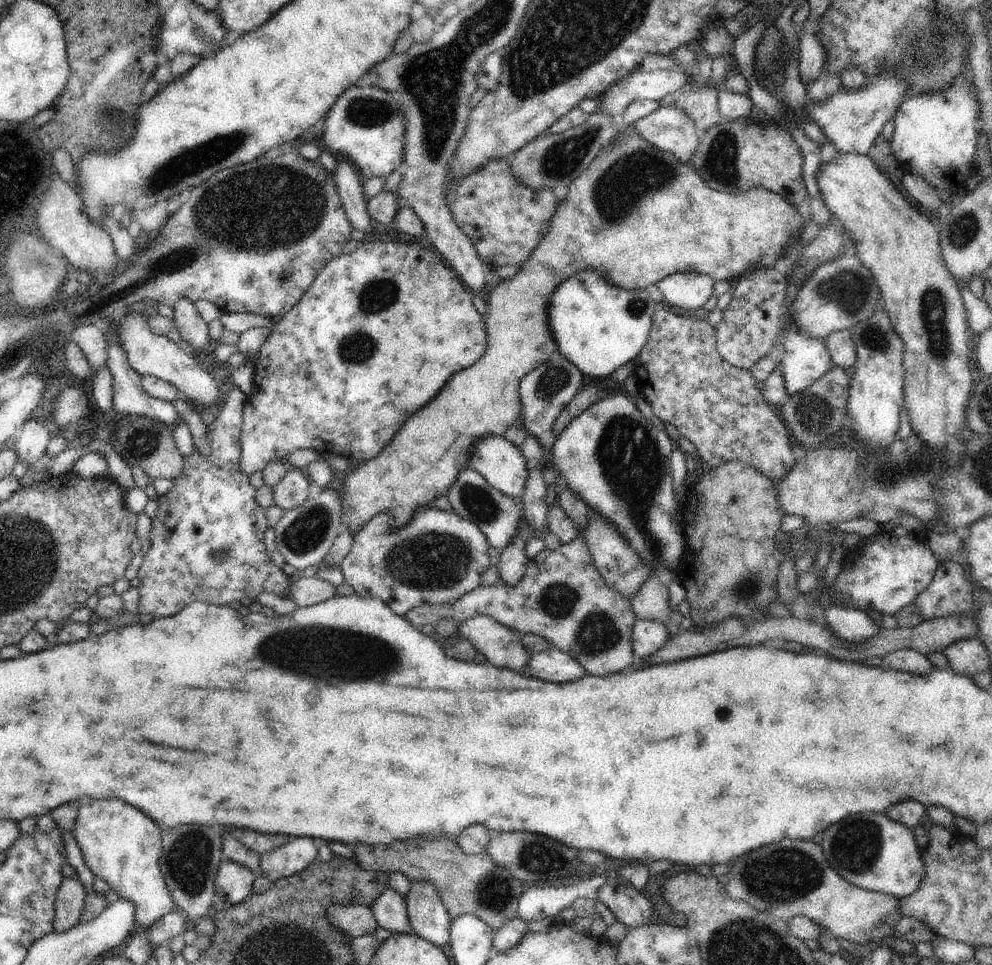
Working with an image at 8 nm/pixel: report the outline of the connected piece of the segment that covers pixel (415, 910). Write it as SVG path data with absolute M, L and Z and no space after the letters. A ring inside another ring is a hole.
M412 881L404 896L414 935L442 947L449 937L452 917L432 881Z

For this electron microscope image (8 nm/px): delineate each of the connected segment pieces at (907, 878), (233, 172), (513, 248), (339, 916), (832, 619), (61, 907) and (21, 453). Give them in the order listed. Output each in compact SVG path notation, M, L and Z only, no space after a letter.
M852 814L822 832L824 858L845 881L869 891L890 893L899 899L920 888L925 877L925 862L912 829L892 822L884 814Z
M296 150L289 151L285 154L277 154L277 155L262 155L260 158L256 159L251 163L244 163L243 165L236 165L235 167L230 167L224 169L223 171L217 172L213 174L206 182L203 182L199 187L196 187L189 191L183 198L180 209L178 209L173 215L166 220L159 229L158 236L150 242L148 246L142 247L137 257L133 262L130 263L130 268L124 270L126 274L136 274L136 302L141 301L143 298L151 298L152 300L156 300L157 302L162 302L168 306L173 306L173 304L182 297L188 297L192 299L194 302L198 302L199 300L206 299L214 304L215 310L223 310L228 313L254 313L255 315L262 315L274 320L274 317L282 318L287 312L292 310L292 307L300 300L300 297L310 288L310 285L316 280L316 277L320 274L321 270L324 270L324 267L331 263L334 259L337 259L340 255L342 255L342 248L346 246L346 243L349 241L348 237L350 236L350 232L353 230L353 224L348 220L347 214L344 210L343 204L341 203L341 198L339 195L339 188L336 186L335 176L327 170L322 164L319 163L318 160L309 161L303 158L298 154Z
M508 157L488 159L479 169L467 174L456 190L456 201L452 202L451 213L454 222L472 239L481 259L492 266L522 266L543 241L551 228L551 222L556 214L561 200L551 189L534 190L525 185L515 175Z
M332 905L325 912L325 918L350 939L377 929L376 919L367 905Z
M826 605L823 612L829 631L846 643L865 643L880 632L879 618L867 615L856 609L843 609Z
M65 877L55 898L54 933L62 934L79 924L86 897L86 889L77 877Z
M31 418L26 422L19 437L10 445L22 460L28 462L28 468L36 462L47 450L51 434L40 420Z

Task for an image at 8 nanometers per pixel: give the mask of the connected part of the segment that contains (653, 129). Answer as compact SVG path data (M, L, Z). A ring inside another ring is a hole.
M676 105L656 107L633 122L632 128L651 145L672 151L686 164L689 164L690 157L700 142L695 134L695 122Z

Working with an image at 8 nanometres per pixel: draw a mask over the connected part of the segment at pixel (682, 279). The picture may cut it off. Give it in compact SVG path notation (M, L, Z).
M686 271L667 276L656 285L668 304L686 310L698 310L712 296L714 283L709 276Z

